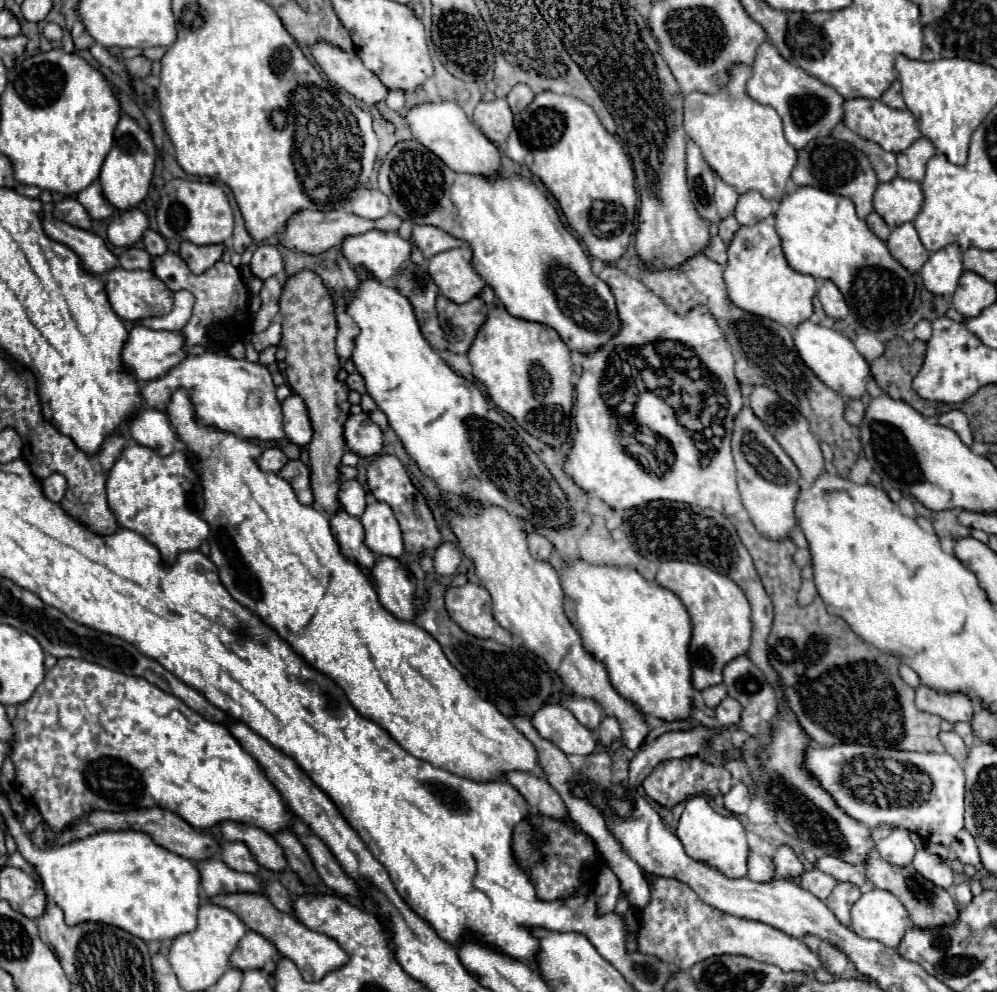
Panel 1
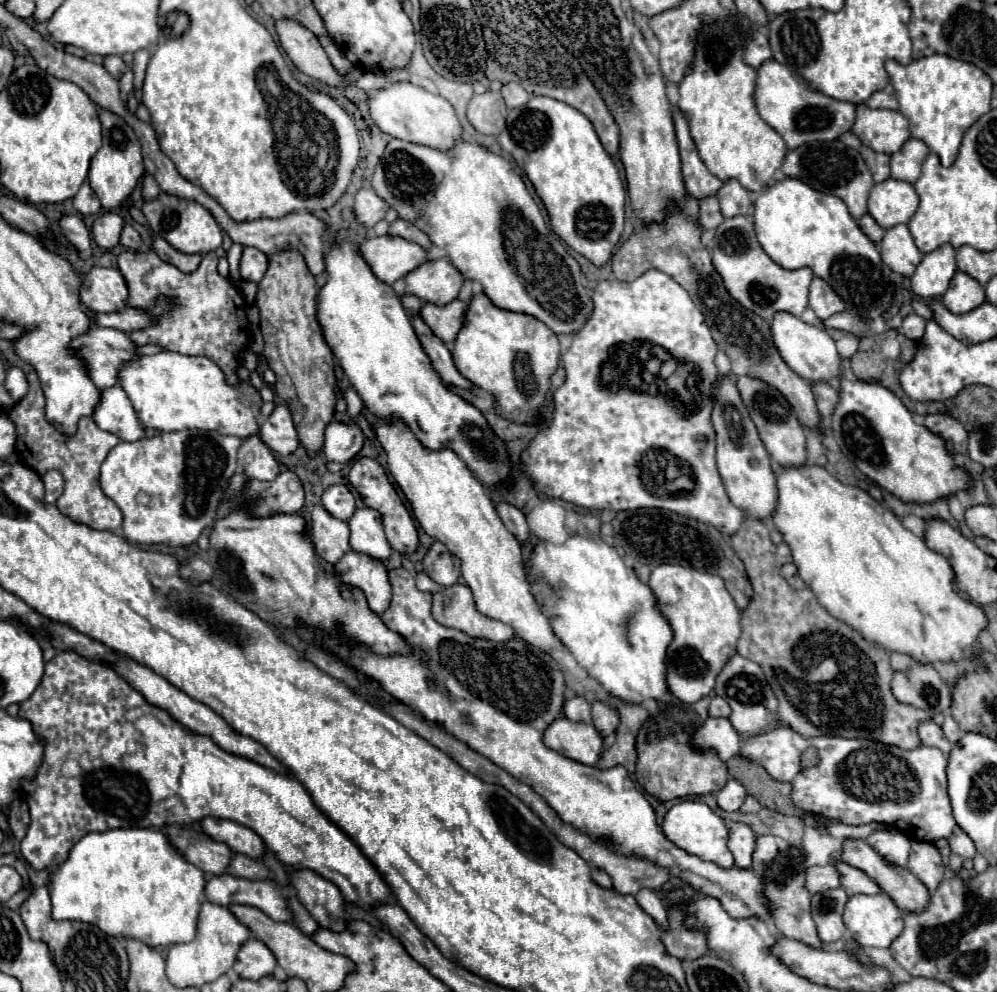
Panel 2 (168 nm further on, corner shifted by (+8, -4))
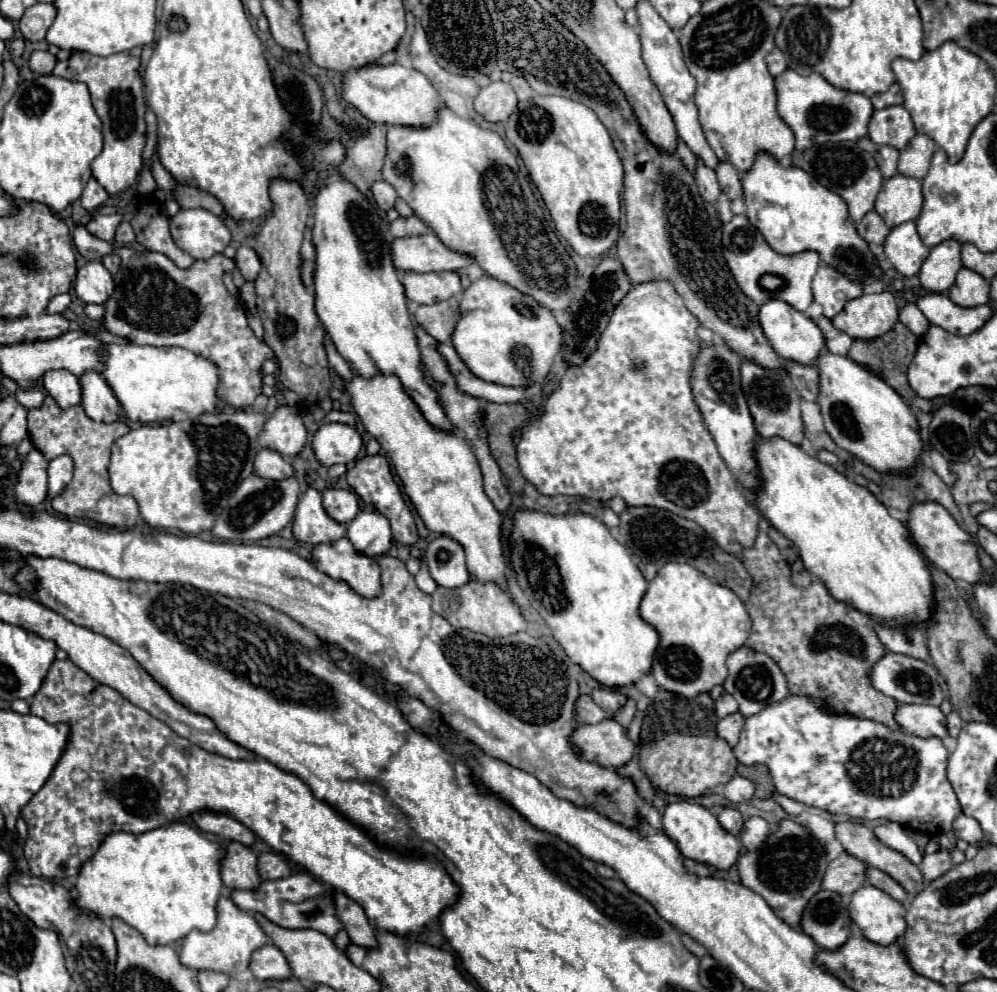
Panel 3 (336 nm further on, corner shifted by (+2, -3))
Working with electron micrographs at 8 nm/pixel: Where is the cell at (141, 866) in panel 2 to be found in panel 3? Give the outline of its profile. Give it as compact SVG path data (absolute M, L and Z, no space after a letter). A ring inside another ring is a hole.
M168 823L146 833L108 833L94 857L86 861L76 877L74 905L82 913L94 913L102 919L122 919L144 935L150 945L170 945L184 939L192 929L210 931L216 925L216 901L222 891L220 859L224 849L218 841L208 839L186 823Z

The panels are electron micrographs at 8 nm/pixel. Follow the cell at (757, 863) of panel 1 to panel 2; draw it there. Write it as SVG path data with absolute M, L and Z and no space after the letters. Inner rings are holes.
M732 822L730 836L728 836L728 848L734 856L736 868L750 868L752 864L752 846L754 846L756 834L750 830L744 822Z

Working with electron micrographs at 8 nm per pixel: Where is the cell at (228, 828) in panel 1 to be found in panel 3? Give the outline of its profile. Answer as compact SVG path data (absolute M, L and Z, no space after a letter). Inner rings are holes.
M194 813L194 823L204 831L204 833L212 833L218 839L228 839L228 841L238 841L246 847L252 847L252 843L256 841L256 835L244 827L240 821L222 815L222 813Z

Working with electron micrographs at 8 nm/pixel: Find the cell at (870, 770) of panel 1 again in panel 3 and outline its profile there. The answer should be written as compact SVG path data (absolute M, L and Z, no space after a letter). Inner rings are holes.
M790 695L748 717L740 733L740 743L734 747L734 755L744 765L766 765L778 793L832 815L860 819L884 817L926 835L940 835L952 831L954 819L962 813L956 793L946 779L948 751L940 739L922 739L904 731L890 731L882 723L852 715L828 715L822 713L820 701L810 697Z

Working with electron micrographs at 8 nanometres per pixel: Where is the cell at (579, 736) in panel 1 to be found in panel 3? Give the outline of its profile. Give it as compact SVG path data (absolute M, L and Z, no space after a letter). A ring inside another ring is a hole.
M610 717L598 725L578 725L570 741L582 749L586 761L602 767L620 767L634 755L634 743L626 737L624 729Z

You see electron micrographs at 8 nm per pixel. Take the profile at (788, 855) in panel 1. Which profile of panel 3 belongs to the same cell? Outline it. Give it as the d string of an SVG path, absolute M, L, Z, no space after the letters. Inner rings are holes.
M750 817L744 823L744 833L740 835L740 841L746 847L746 851L760 849L766 843L766 837L770 837L770 833L772 829L762 817Z

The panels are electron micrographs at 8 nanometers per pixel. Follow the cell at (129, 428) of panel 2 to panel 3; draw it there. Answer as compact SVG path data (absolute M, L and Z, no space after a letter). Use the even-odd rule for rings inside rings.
M86 373L80 377L82 383L82 407L86 415L98 423L114 423L122 417L122 405L108 381L100 373Z

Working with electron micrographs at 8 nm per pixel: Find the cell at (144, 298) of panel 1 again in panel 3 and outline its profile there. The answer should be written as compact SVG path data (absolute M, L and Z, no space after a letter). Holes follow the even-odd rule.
M88 261L82 269L78 269L74 289L78 299L84 303L106 303L114 293L114 287L116 285L110 271L100 261Z

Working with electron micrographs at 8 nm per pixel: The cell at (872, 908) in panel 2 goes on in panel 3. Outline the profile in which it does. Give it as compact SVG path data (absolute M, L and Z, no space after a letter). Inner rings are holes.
M872 885L852 893L848 913L864 937L878 945L892 945L906 933L906 907Z

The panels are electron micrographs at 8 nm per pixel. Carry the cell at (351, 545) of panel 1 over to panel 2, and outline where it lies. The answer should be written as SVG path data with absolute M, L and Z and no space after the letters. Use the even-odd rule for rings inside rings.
M316 504L312 510L310 534L312 544L318 550L318 556L328 564L338 562L350 550L348 524L338 518L332 518L332 514L328 514L320 504Z

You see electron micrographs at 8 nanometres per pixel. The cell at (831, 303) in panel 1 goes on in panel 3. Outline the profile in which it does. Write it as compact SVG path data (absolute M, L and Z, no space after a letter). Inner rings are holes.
M820 265L812 281L812 293L814 293L814 301L824 307L824 315L832 319L836 313L842 311L842 307L848 301L862 295L862 287L854 281L848 281L832 267Z

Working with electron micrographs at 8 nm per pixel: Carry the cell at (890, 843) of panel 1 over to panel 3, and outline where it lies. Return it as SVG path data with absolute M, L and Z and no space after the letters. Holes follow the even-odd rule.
M888 823L888 825L880 825L874 829L874 835L884 843L888 845L890 849L902 853L904 857L908 857L914 865L920 863L922 859L922 853L918 851L918 845L904 833L902 825L898 823Z

